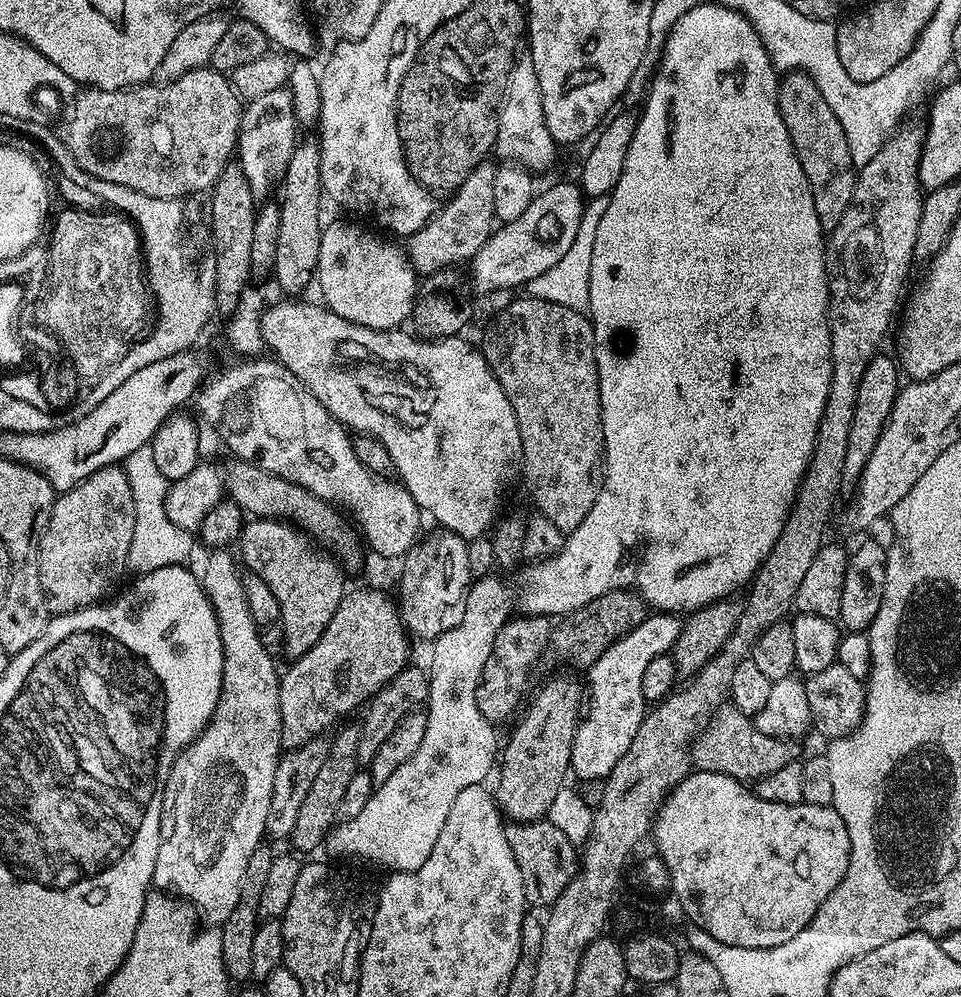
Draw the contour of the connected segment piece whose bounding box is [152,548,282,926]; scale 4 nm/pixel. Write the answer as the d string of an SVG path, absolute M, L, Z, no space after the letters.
M228 548L209 551L208 561L204 564L204 576L202 572L204 595L212 604L222 638L222 690L218 706L209 718L208 725L177 756L172 769L163 777L160 845L152 875L153 885L157 889L167 890L169 893L177 892L172 894L187 902L193 909L196 907L212 926L223 925L224 920L230 918L230 910L234 910L234 902L238 902L238 894L244 884L246 862L250 862L250 854L254 854L257 848L261 847L263 840L260 839L265 839L266 810L270 810L274 770L282 755L282 718L278 706L281 673L278 668L276 672L276 664L272 661L275 660L273 653L268 652L260 641L243 590L241 565L237 557L232 557L230 553Z

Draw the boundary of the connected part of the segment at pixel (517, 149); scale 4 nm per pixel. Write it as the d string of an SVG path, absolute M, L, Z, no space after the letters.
M517 55L516 63L512 65L508 75L508 85L504 91L504 98L500 102L495 155L500 155L499 159L501 161L519 164L520 167L527 168L529 172L539 174L539 172L546 171L555 162L556 151L558 151L557 142L546 126L546 114L542 110L542 94L538 86L538 70L534 70L534 62L531 55Z

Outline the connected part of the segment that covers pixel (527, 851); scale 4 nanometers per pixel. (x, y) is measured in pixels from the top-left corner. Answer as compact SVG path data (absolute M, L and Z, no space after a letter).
M548 819L535 820L529 824L505 823L506 842L510 842L510 850L514 850L514 862L518 862L518 870L522 874L524 899L529 905L555 904L562 890L569 882L576 879L578 871L577 845L567 840L566 834Z

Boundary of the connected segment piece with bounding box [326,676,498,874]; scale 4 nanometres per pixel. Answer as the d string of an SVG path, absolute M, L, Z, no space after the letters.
M456 676L456 684L444 684L444 680L428 682L426 708L428 721L422 746L418 746L410 762L402 762L402 766L398 766L386 782L373 787L366 806L362 806L354 818L340 820L332 828L326 839L326 849L330 855L341 856L344 860L361 860L364 864L385 868L388 874L418 870L418 866L430 858L430 850L434 850L434 842L438 842L438 834L442 834L442 826L450 815L450 806L454 806L454 798L458 798L462 790L487 781L488 771L491 768L493 771L498 760L497 729L489 720L482 718L482 710L478 710L476 701L476 687L460 684L460 676Z

